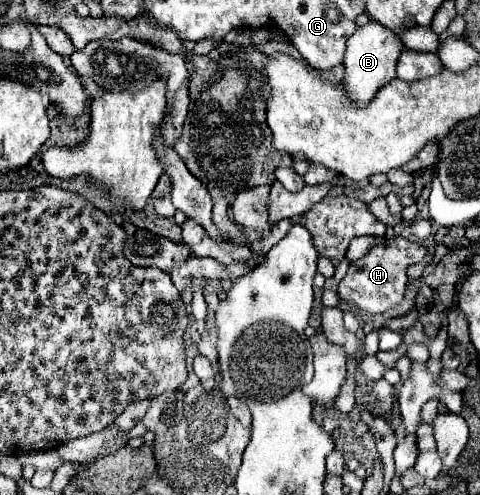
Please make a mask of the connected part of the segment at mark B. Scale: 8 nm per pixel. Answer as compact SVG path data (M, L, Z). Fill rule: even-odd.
M370 20L368 24L358 26L358 30L348 38L348 50L344 54L344 78L340 82L348 98L354 100L354 104L368 104L382 86L396 78L396 62L402 52L404 44L400 38L382 24Z

